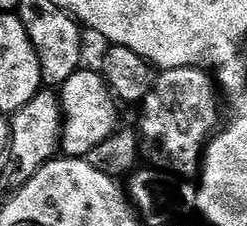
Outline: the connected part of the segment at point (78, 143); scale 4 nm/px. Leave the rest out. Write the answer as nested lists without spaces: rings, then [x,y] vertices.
[[[81,67],[61,86],[63,99],[63,140],[61,149],[68,157],[90,158],[93,147],[105,143],[120,128],[117,98],[112,93],[102,72],[95,73],[88,67]]]

